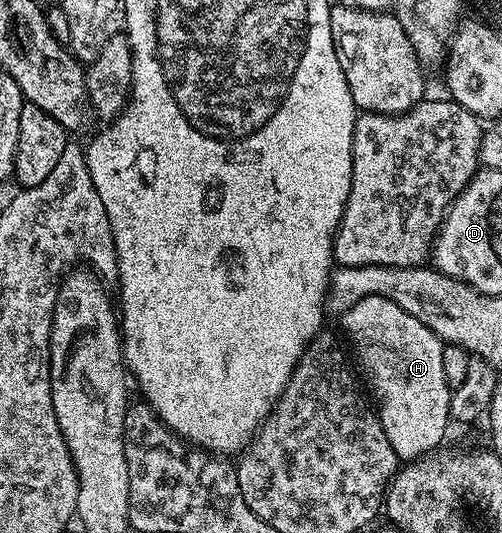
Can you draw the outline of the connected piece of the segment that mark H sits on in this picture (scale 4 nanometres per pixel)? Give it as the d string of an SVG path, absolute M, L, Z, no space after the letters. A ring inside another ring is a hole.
M368 296L355 306L351 306L340 317L353 348L357 351L357 360L369 379L369 388L373 391L375 411L381 420L383 434L395 450L398 458L405 462L416 461L417 457L426 455L438 447L445 436L445 427L451 424L449 414L449 393L451 391L447 378L443 378L443 350L445 344L419 318L411 318L403 306L395 306L382 296Z

